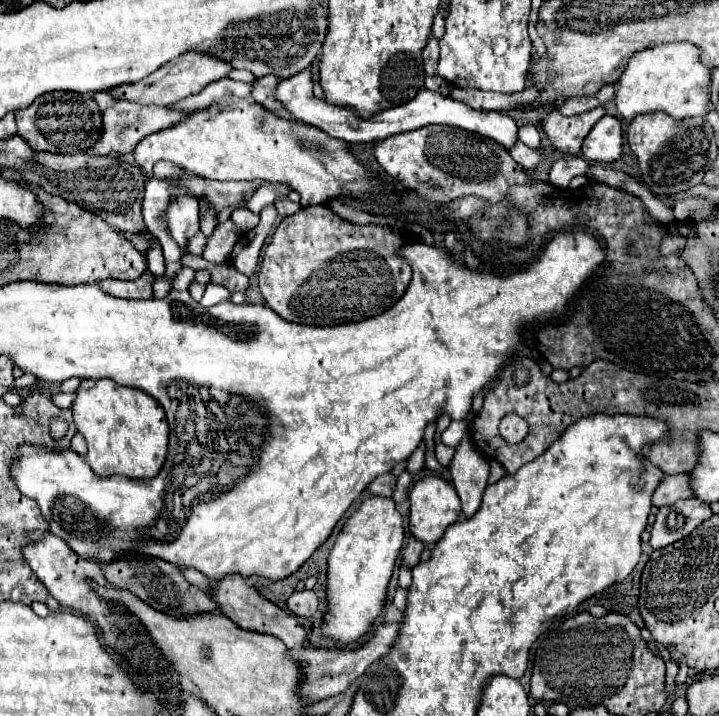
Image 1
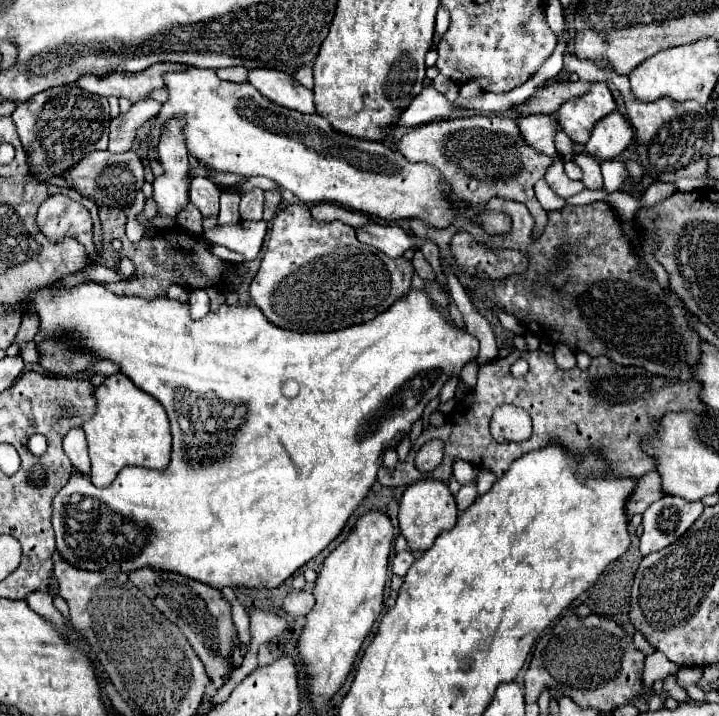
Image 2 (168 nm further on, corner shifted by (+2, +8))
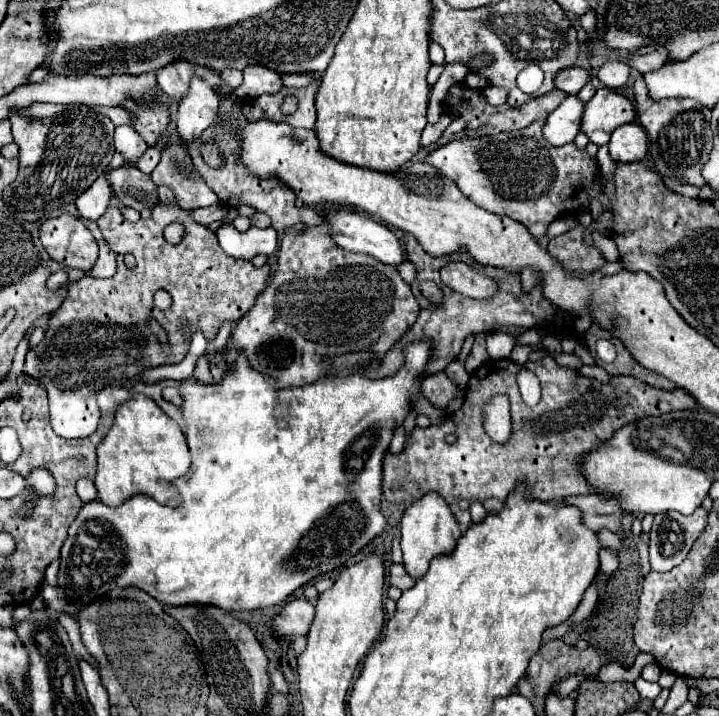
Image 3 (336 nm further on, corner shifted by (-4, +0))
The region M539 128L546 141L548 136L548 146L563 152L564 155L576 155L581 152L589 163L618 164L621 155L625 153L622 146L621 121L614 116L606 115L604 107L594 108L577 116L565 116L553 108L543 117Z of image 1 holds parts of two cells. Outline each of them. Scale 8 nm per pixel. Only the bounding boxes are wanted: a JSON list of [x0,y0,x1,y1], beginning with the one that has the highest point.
[[539,107,605,155],[581,115,625,165]]

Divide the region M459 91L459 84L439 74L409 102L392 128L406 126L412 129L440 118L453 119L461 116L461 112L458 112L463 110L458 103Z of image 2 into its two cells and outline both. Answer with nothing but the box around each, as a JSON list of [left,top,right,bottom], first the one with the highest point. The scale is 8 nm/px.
[[429,74,460,102],[392,83,463,128]]

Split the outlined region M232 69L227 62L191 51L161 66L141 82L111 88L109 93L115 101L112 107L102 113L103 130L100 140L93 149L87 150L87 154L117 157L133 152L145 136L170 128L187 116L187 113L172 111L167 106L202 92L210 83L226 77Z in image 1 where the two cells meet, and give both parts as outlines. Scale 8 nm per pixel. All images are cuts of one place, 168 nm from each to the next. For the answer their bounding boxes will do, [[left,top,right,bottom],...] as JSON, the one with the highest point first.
[[109,51,233,107],[87,100,187,156]]

